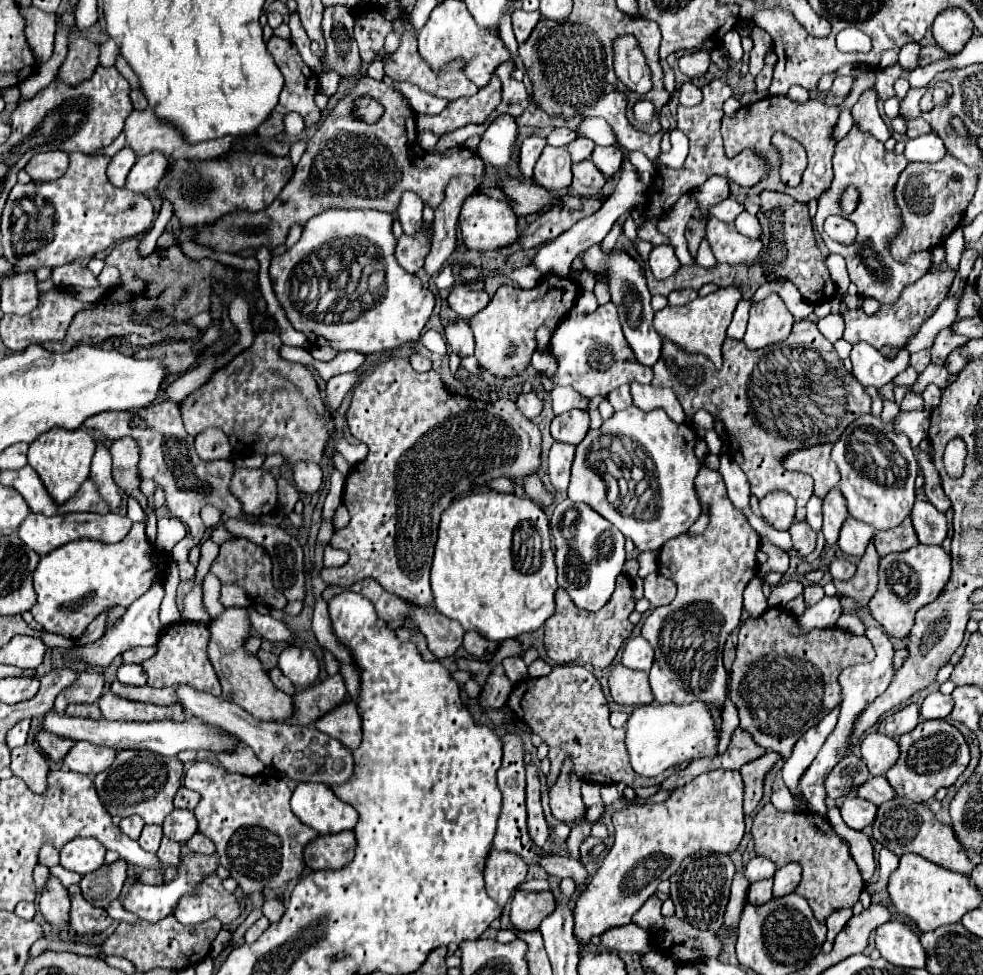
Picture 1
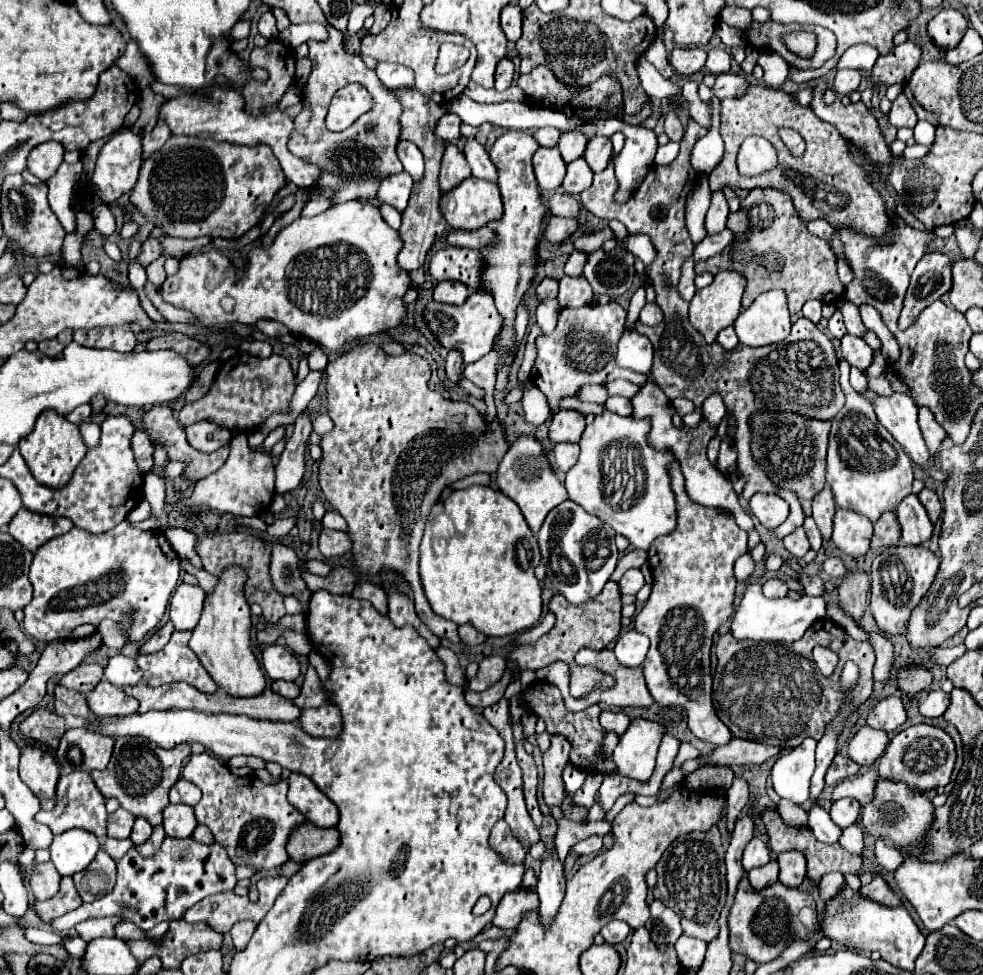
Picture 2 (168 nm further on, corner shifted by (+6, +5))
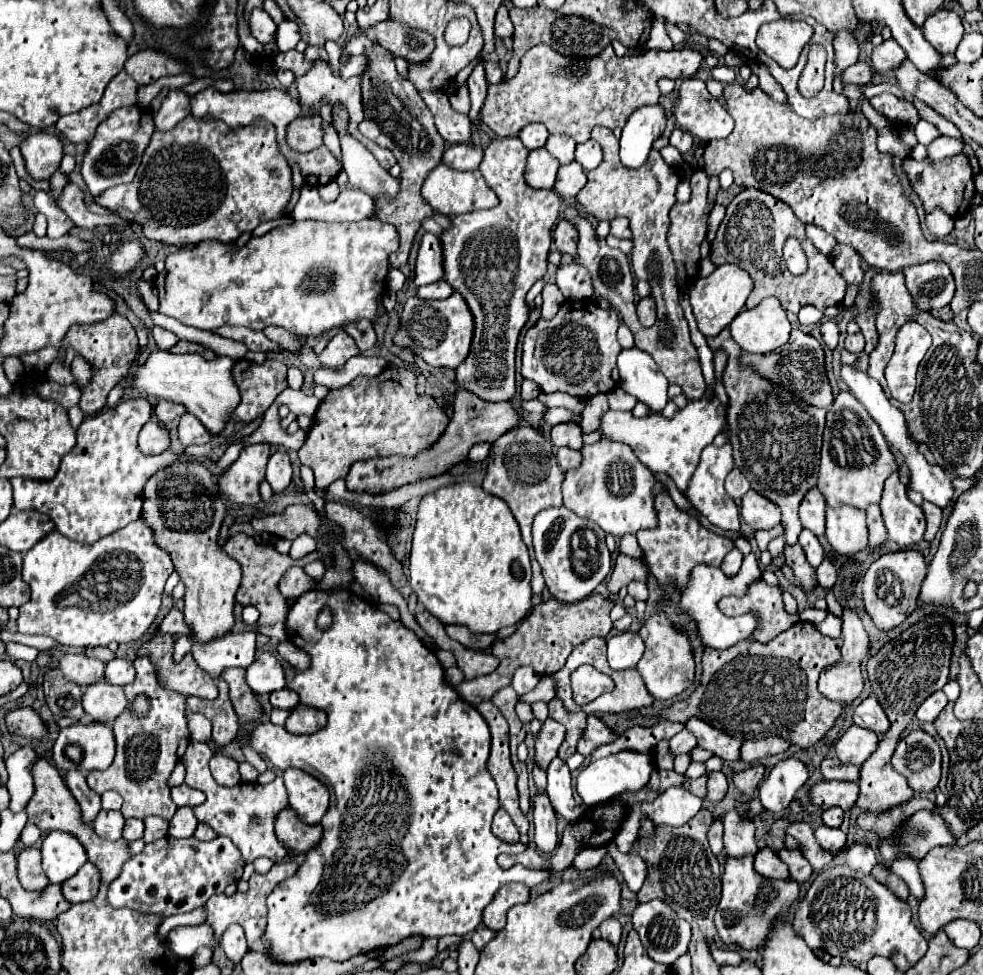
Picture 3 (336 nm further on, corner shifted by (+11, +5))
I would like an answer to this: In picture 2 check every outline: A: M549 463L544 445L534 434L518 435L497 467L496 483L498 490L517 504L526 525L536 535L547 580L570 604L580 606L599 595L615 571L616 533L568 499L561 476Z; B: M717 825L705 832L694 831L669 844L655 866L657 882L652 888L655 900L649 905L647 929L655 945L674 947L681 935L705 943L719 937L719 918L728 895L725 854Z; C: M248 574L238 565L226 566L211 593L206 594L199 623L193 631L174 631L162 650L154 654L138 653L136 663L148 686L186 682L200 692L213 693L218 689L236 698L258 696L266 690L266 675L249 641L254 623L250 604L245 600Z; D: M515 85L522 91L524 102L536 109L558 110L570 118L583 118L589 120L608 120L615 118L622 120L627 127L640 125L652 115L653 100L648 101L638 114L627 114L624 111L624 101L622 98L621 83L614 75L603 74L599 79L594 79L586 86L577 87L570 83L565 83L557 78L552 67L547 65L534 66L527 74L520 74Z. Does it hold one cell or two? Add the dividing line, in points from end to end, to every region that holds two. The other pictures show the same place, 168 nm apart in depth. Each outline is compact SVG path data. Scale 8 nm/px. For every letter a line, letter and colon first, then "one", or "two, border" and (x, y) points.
A: two, border (568, 499), (562, 501), (544, 518), (537, 535)
B: two, border (655, 899), (662, 901), (677, 915), (684, 934)
C: two, border (192, 631), (189, 635), (188, 647), (198, 658), (218, 688)
D: one

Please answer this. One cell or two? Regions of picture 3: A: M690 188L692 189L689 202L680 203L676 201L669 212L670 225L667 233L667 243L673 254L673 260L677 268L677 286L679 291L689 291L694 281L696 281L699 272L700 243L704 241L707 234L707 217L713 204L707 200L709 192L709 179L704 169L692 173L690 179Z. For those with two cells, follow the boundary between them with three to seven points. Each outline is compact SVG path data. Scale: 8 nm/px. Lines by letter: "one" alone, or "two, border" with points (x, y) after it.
A: one

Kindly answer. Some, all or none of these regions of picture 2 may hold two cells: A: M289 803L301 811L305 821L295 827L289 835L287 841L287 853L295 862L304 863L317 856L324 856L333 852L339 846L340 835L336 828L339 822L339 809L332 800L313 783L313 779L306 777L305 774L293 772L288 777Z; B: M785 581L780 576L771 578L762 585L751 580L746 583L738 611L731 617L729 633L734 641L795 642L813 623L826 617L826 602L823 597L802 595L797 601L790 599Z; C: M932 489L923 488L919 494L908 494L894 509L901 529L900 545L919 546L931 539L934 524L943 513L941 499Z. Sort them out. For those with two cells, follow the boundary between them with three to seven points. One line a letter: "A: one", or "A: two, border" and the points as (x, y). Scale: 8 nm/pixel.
A: two, border (305, 821), (311, 821), (319, 827), (335, 827)
B: two, border (762, 585), (761, 591), (766, 597), (787, 597)
C: two, border (916, 494), (929, 520), (933, 524)

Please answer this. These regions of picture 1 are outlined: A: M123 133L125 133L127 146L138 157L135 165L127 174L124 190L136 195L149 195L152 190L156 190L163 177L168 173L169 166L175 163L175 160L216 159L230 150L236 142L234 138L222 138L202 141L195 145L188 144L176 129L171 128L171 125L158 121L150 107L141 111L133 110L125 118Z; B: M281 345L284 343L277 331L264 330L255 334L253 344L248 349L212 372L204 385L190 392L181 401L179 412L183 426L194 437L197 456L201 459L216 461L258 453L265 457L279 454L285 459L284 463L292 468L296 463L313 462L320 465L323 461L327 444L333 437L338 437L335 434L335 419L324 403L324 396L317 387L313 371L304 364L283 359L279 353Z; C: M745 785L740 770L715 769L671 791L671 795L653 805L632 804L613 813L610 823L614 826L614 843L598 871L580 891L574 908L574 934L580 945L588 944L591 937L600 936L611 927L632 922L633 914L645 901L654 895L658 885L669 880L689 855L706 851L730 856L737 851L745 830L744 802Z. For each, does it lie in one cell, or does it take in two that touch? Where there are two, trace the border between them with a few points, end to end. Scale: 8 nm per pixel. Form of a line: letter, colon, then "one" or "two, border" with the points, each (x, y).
A: two, border (138, 158), (153, 150), (158, 150), (171, 164)
B: two, border (194, 438), (203, 429), (210, 427), (218, 428), (226, 436), (233, 456)
C: one

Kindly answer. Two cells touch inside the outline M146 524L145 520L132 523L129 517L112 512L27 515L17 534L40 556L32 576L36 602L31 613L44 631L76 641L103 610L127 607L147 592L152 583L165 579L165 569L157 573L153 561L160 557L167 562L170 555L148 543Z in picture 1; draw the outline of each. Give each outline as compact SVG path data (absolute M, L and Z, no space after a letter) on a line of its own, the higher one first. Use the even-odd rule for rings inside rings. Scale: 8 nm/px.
M30 512L23 520L18 529L18 537L21 541L39 554L45 556L51 554L53 550L70 541L79 539L99 540L101 543L115 544L126 537L132 526L132 520L127 516L115 513L96 513L96 512L70 512L44 516Z
M145 520L132 523L129 533L119 543L79 539L58 547L51 554L40 556L32 576L36 602L31 613L44 631L76 641L103 610L127 607L147 592L152 583L165 579L165 569L161 568L161 573L157 573L153 561L160 557L167 562L170 555L148 543L146 524Z

